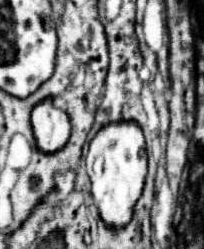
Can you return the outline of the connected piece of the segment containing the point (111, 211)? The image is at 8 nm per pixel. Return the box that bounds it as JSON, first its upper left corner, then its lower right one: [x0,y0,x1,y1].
[86,122,146,228]

